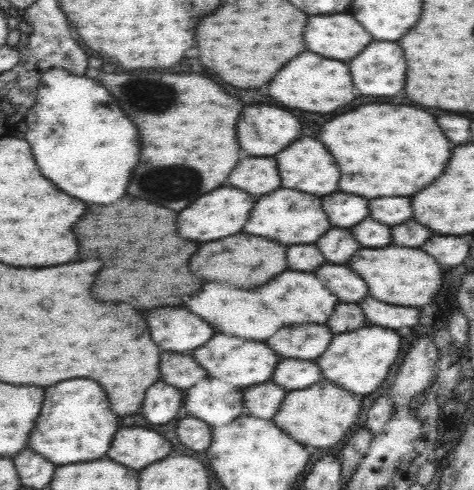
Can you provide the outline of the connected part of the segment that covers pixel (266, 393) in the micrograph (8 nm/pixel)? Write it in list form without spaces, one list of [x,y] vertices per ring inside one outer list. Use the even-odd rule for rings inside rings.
[[[267,382],[267,384],[249,386],[247,390],[243,390],[242,396],[242,404],[249,412],[249,416],[269,420],[273,416],[273,412],[279,408],[279,400],[283,396],[283,390],[277,388],[275,384]]]

